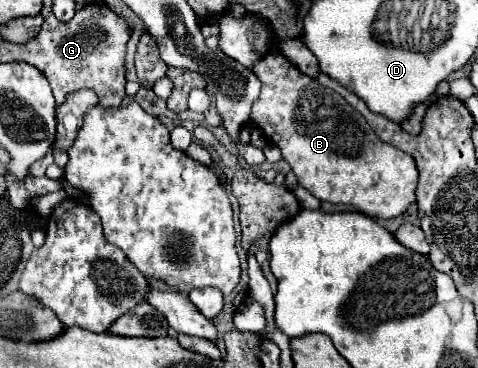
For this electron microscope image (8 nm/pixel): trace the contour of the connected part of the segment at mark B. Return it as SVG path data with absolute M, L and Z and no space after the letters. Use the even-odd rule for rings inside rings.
M268 52L254 64L254 74L262 82L262 94L252 106L252 122L262 128L264 138L282 150L284 160L292 166L298 182L322 202L350 204L372 218L394 218L408 210L416 202L418 170L410 154L384 144L372 132L370 124L360 112L350 108L344 98L330 88L320 86L314 78L302 74L280 52Z

